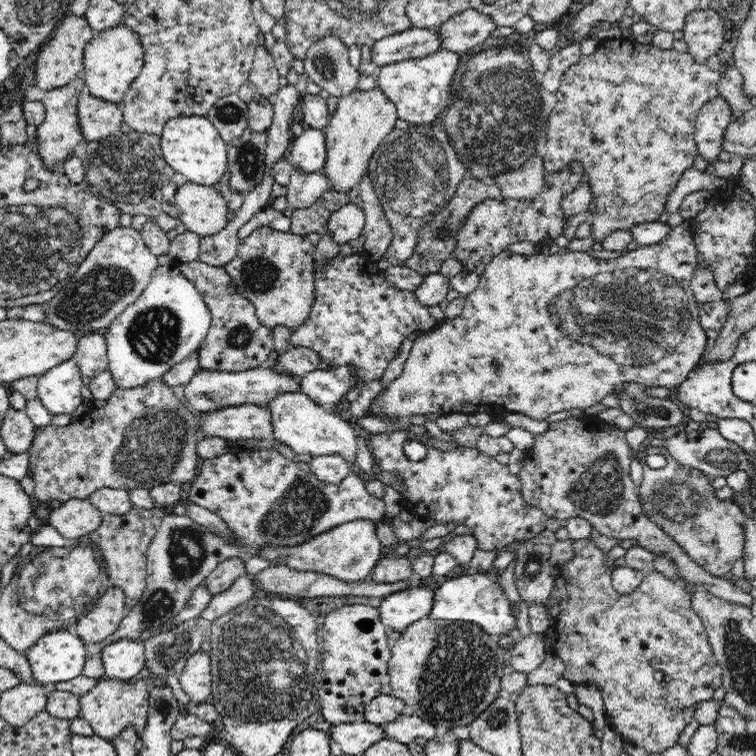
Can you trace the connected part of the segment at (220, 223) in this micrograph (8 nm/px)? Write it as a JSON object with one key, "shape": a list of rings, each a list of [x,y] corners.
{"shape":[[[188,181],[176,191],[174,206],[185,230],[201,237],[214,236],[229,223],[228,203],[212,186]]]}

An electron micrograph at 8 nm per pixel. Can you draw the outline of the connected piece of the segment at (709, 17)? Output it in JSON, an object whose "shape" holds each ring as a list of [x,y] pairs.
{"shape":[[[708,7],[688,14],[683,32],[683,40],[688,44],[688,54],[696,62],[703,64],[721,50],[726,28],[720,13]]]}

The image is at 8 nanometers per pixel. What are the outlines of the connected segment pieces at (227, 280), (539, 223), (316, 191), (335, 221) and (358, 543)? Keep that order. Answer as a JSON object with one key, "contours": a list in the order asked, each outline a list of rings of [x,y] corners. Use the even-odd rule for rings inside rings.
{"contours":[[[[192,261],[179,263],[180,272],[195,284],[195,287],[204,297],[211,318],[212,326],[207,332],[204,342],[202,342],[198,351],[200,351],[200,369],[224,369],[224,370],[242,370],[265,366],[268,356],[272,356],[274,351],[272,328],[262,327],[260,320],[257,319],[256,308],[249,300],[246,300],[239,294],[237,289],[232,286],[230,275],[225,267],[216,267],[203,262]]],[[[573,163],[568,169],[565,169],[562,173],[550,176],[545,176],[546,187],[534,198],[533,200],[516,200],[505,199],[504,202],[498,200],[484,200],[484,202],[478,203],[461,222],[459,231],[456,233],[456,244],[454,245],[453,256],[455,256],[462,264],[462,268],[465,272],[481,275],[485,269],[488,261],[492,260],[494,256],[504,252],[516,244],[516,242],[542,242],[542,240],[548,240],[548,238],[555,239],[558,236],[563,235],[564,223],[567,217],[561,209],[562,199],[570,194],[575,188],[581,186],[586,179],[584,170],[578,163]]],[[[294,170],[285,197],[292,208],[310,208],[330,188],[330,181],[321,172],[300,174]]],[[[352,202],[344,204],[325,220],[323,231],[332,233],[338,243],[346,244],[349,240],[358,238],[365,227],[365,212],[363,207]]],[[[354,520],[336,528],[330,528],[298,546],[262,544],[255,556],[272,564],[286,565],[292,571],[324,574],[344,581],[369,580],[373,568],[382,560],[383,545],[378,535],[381,522]]]]}

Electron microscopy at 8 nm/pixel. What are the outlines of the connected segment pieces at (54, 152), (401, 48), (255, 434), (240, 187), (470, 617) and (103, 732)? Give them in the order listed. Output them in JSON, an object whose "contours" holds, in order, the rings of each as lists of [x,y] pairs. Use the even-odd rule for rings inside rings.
{"contours":[[[[81,75],[60,88],[48,91],[42,100],[45,107],[44,120],[36,127],[33,138],[28,141],[35,148],[35,153],[42,159],[48,171],[63,167],[70,156],[76,155],[75,151],[79,146],[86,142],[82,125],[80,125],[80,117],[78,117],[79,97],[85,90],[85,80]]],[[[412,28],[376,42],[371,54],[375,64],[382,67],[402,60],[431,56],[443,49],[443,38],[438,29]]],[[[242,405],[200,414],[204,434],[228,440],[272,440],[274,423],[268,406]]],[[[248,127],[240,138],[227,142],[227,145],[229,188],[243,196],[258,187],[267,174],[267,133],[254,132]]],[[[470,572],[442,579],[436,585],[436,602],[429,616],[432,619],[460,620],[477,624],[490,636],[510,636],[518,628],[514,602],[506,596],[496,577],[488,573]]],[[[154,674],[151,677],[136,679],[134,682],[103,678],[88,694],[80,696],[82,709],[80,717],[93,728],[94,734],[108,742],[112,743],[126,728],[133,728],[137,738],[142,739],[150,714],[149,692],[152,688],[162,688],[162,686],[167,686],[166,681]]]]}

